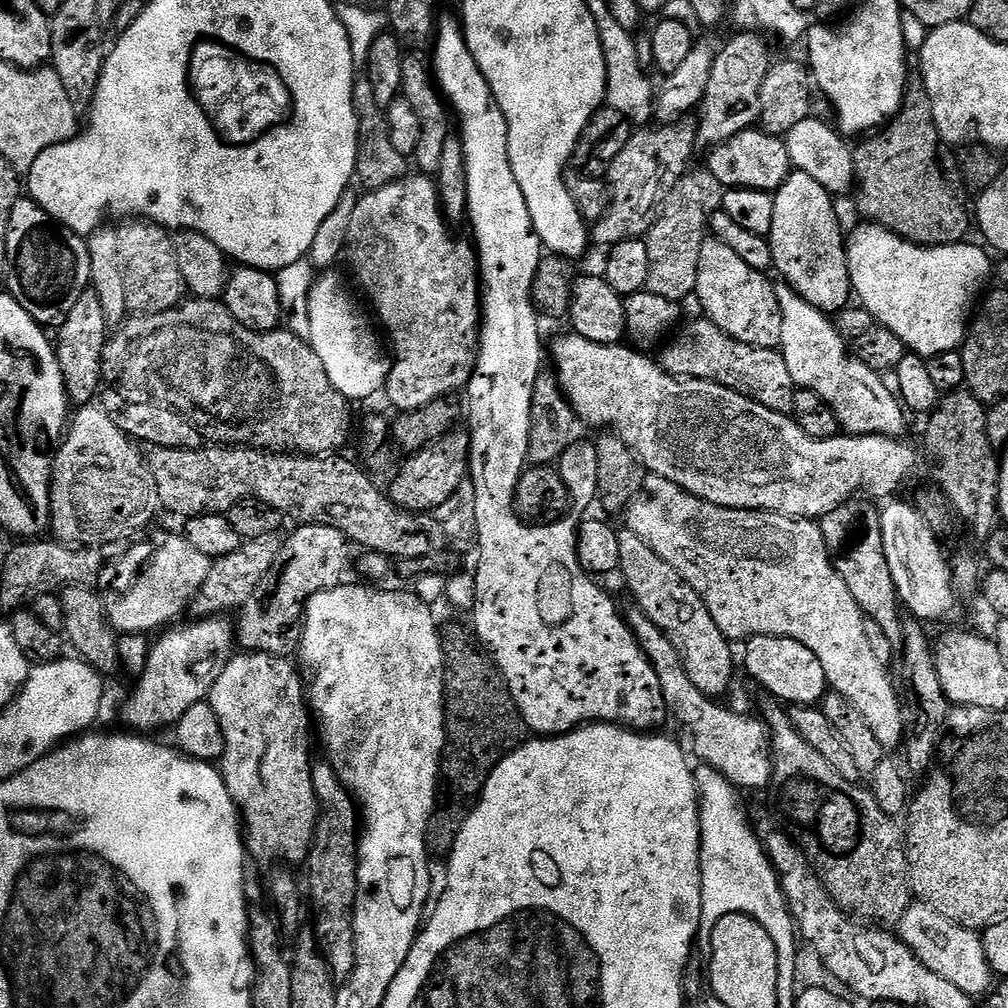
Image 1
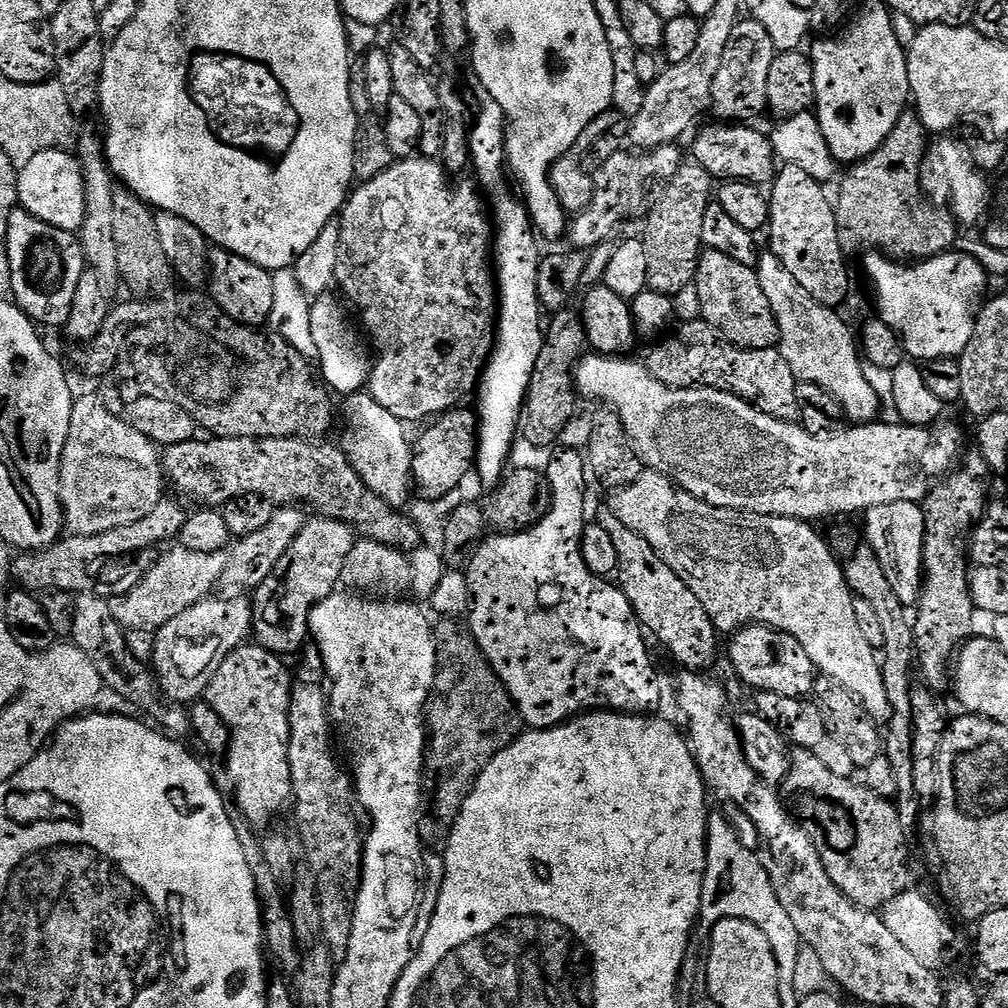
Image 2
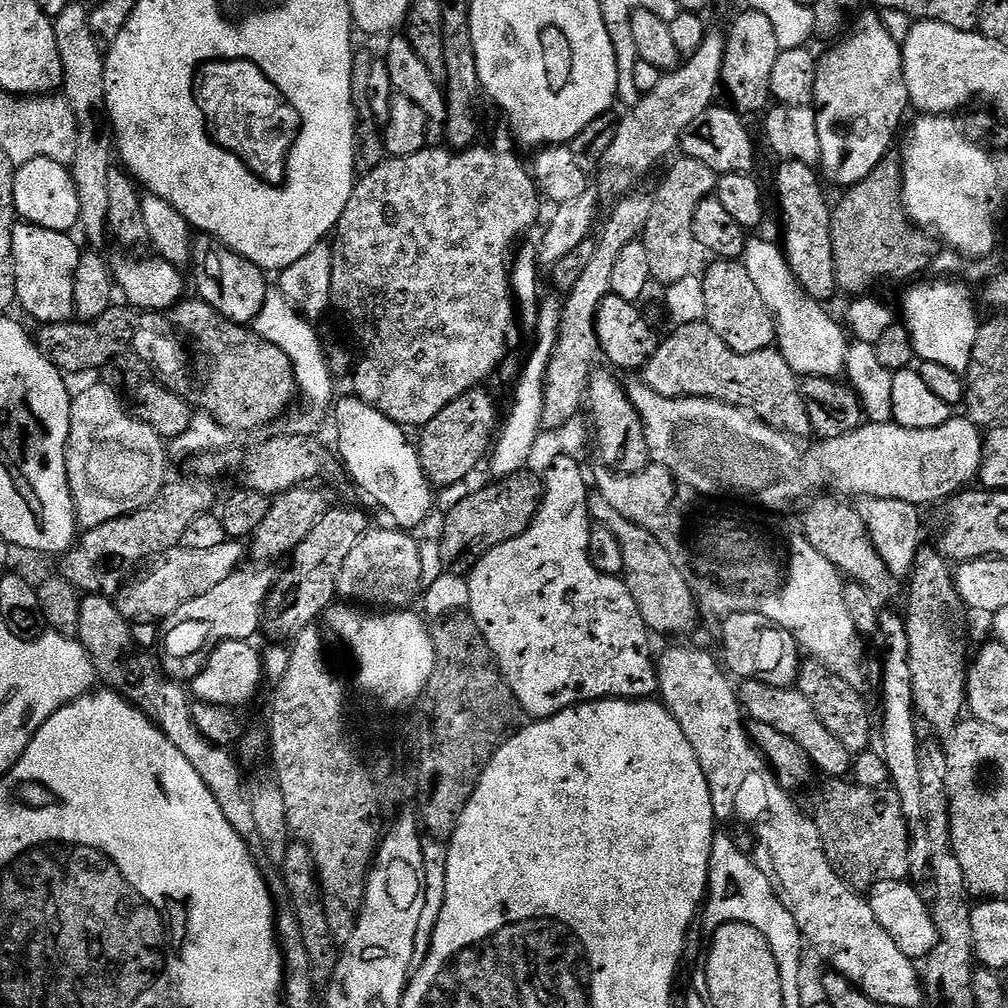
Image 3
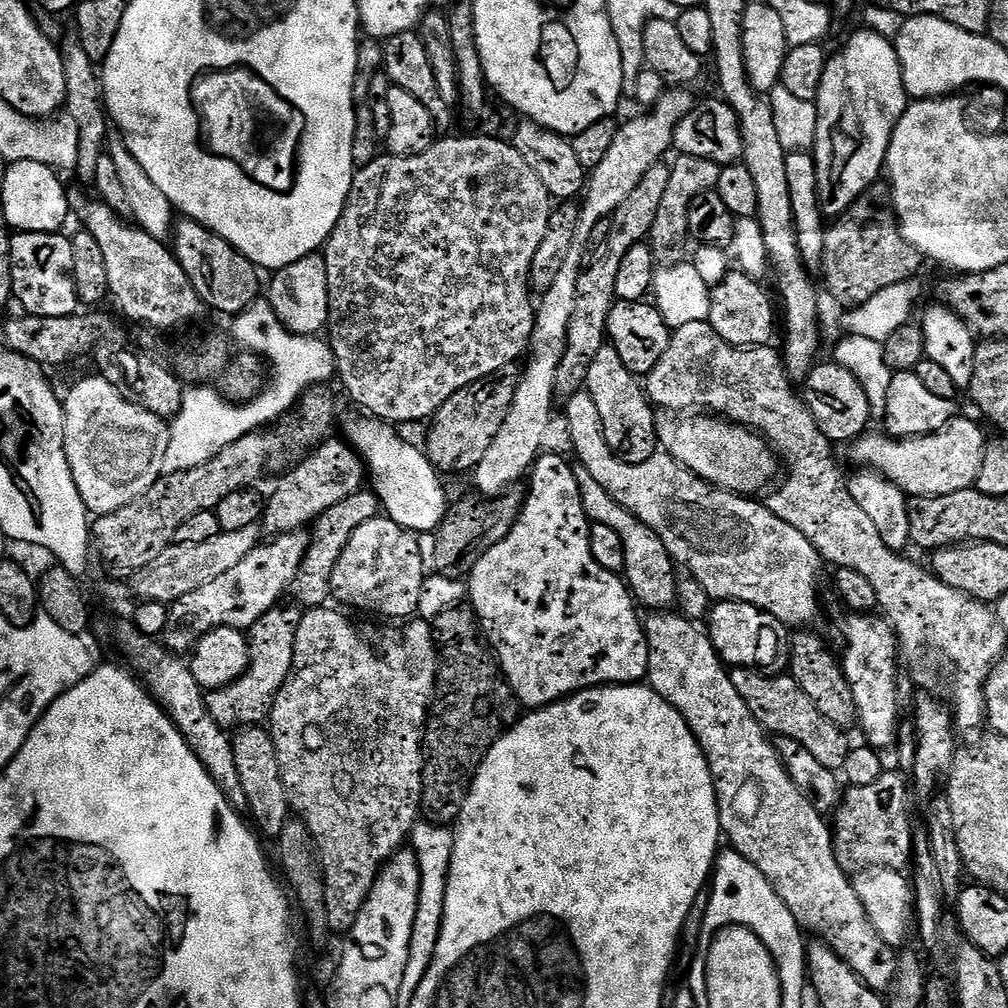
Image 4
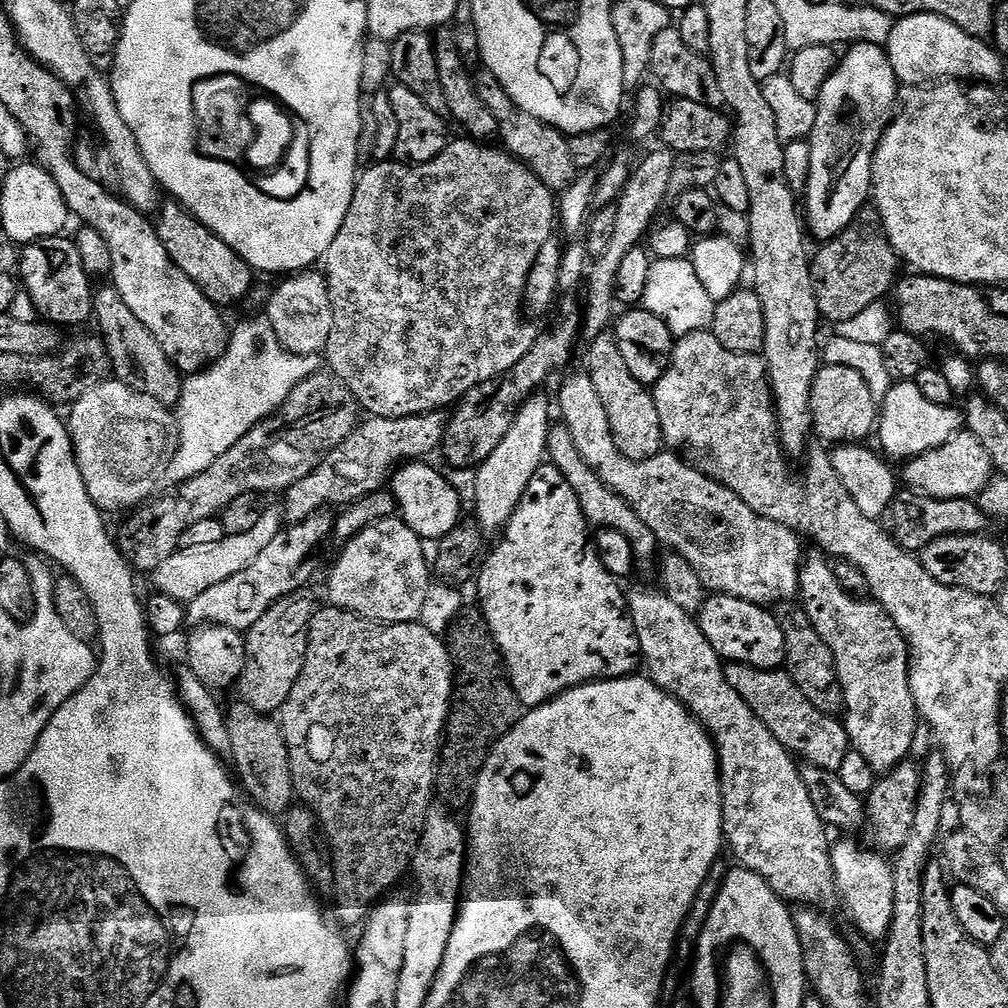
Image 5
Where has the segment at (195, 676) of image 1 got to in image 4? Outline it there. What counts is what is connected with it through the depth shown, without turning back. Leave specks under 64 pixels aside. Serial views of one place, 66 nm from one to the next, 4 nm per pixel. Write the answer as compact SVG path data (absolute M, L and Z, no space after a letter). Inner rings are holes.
M307 531L288 532L275 537L273 544L261 543L238 566L234 566L222 578L214 578L202 590L186 594L178 603L171 605L170 624L164 631L163 643L177 654L188 654L195 649L196 643L208 632L216 628L238 628L247 630L262 618L270 609L277 607L280 600L291 589L312 537Z

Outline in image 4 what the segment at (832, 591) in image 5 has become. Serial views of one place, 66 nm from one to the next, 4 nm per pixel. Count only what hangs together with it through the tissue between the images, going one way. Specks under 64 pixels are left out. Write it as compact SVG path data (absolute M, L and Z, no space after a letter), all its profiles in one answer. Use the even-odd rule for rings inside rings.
M848 614L841 626L844 635L842 667L850 682L857 707L856 724L864 731L869 745L877 750L891 749L897 743L902 719L898 698L896 660L898 664L898 637L887 619L876 614Z

